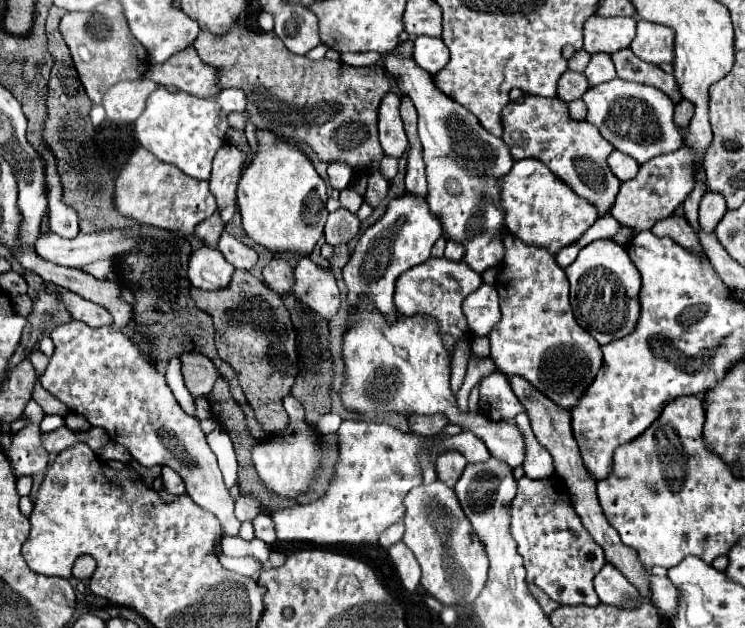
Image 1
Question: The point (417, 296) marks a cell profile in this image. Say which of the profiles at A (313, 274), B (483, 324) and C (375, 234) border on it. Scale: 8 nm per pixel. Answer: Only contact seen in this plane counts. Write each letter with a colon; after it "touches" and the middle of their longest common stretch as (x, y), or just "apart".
A: apart
B: touches (464, 313)
C: touches (399, 276)

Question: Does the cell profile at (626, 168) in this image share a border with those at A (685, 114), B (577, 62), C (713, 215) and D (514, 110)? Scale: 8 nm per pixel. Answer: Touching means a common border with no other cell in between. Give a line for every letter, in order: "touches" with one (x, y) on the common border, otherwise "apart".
A: apart
B: apart
C: apart
D: touches (610, 168)

